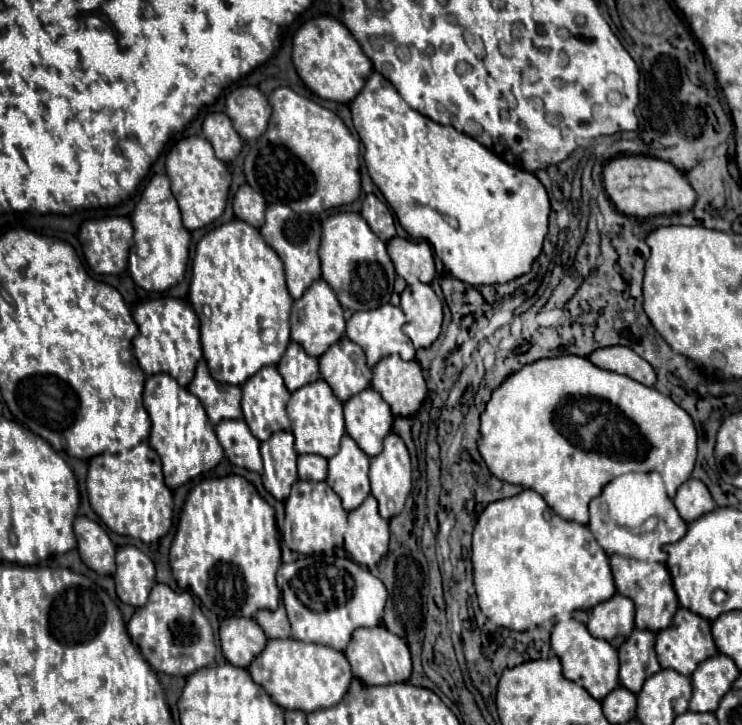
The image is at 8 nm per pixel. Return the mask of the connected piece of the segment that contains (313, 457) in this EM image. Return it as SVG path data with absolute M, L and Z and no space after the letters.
M300 454L298 456L298 476L308 482L322 482L328 474L328 460L318 454Z

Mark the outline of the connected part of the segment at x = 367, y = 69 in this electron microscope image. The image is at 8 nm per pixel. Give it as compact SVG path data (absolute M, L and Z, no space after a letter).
M320 16L306 22L294 36L292 60L298 76L320 98L348 104L362 90L368 74L372 74L372 62L362 52L352 32L336 18Z

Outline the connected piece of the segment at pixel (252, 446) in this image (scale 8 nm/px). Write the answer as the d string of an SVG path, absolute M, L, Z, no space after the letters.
M242 418L222 420L216 426L216 436L220 438L220 444L224 446L224 452L232 464L244 466L252 472L262 472L260 442L252 436Z

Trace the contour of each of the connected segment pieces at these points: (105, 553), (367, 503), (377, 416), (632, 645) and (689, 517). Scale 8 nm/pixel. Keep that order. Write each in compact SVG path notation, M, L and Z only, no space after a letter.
M80 516L74 522L74 534L78 538L78 552L80 552L82 562L88 568L96 570L98 574L104 574L104 576L114 574L116 546L106 534L106 530L94 520Z
M368 496L356 510L346 512L346 536L340 534L338 546L344 544L346 552L354 562L362 566L376 566L378 560L388 552L388 520L378 514L378 502L374 496Z
M368 386L344 402L346 432L368 454L376 456L382 450L384 436L392 430L394 414L380 394Z
M634 628L630 638L618 648L620 654L620 684L634 694L640 692L640 686L646 678L660 670L656 652L654 652L654 632Z
M688 478L678 488L674 496L674 504L686 522L692 522L714 510L714 500L710 490L702 480L696 480L696 478Z

